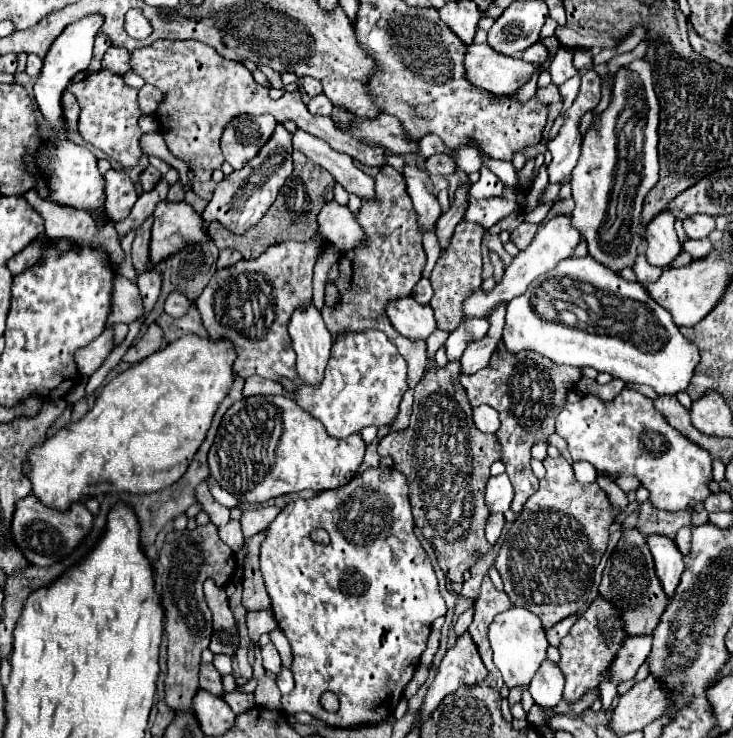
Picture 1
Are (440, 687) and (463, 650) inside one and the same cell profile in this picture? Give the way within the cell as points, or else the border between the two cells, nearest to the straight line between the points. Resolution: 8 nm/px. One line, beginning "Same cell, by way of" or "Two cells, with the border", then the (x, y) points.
Same cell, by way of (445, 664)

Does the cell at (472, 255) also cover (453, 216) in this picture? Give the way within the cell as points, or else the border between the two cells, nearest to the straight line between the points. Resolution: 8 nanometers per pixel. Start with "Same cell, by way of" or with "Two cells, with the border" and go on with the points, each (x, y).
Two cells, with the border (442, 252), (446, 251), (452, 244), (454, 231), (456, 230), (458, 223), (460, 223), (460, 221), (463, 220)

